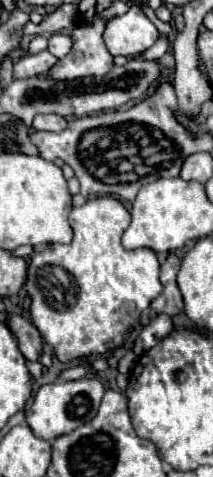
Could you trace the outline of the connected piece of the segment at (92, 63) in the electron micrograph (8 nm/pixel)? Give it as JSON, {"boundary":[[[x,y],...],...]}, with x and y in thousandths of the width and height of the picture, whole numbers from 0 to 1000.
{"boundary":[[[366,38],[329,71],[347,84],[347,96],[329,113],[272,126],[272,134],[225,151],[225,164],[338,168],[338,164],[507,155],[535,130],[526,130],[526,113],[507,113],[507,101],[488,96],[488,84],[479,84],[488,46],[498,42],[479,38],[441,38],[441,50],[413,55]]]}

